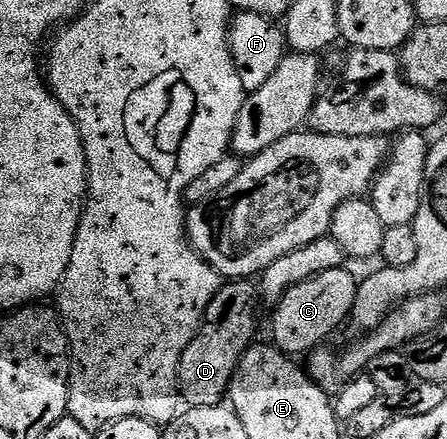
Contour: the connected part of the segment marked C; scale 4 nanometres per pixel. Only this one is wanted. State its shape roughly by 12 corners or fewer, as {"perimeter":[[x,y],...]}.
{"perimeter":[[348,267],[298,283],[275,302],[282,353],[311,354],[352,316]]}

